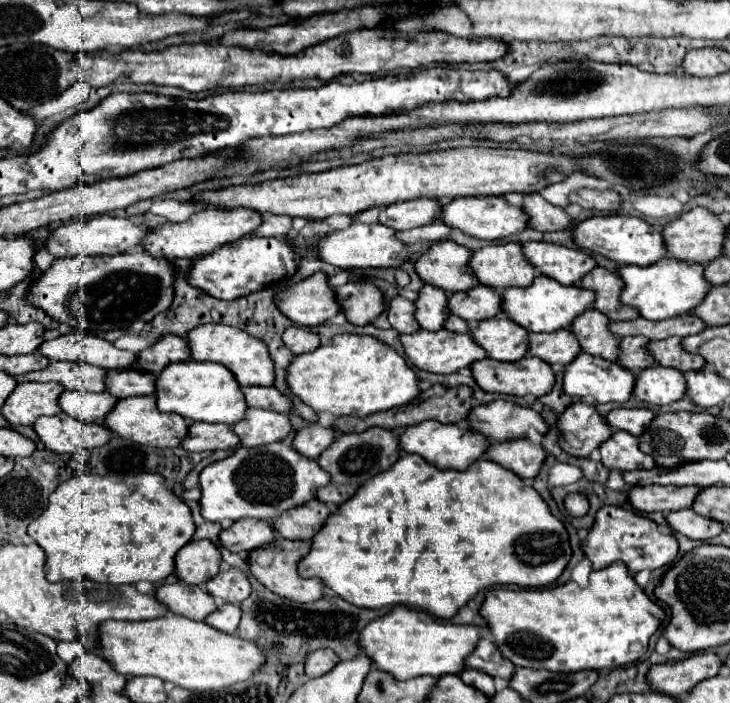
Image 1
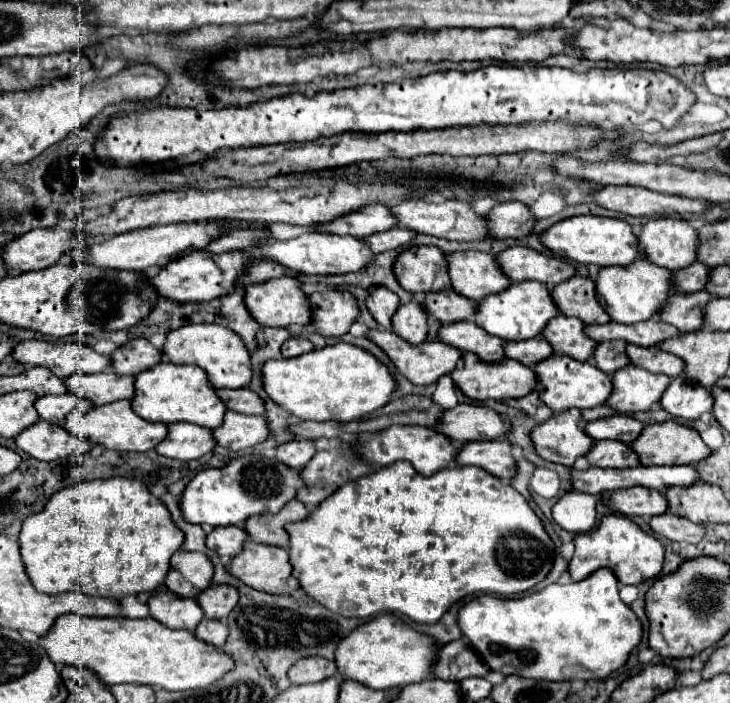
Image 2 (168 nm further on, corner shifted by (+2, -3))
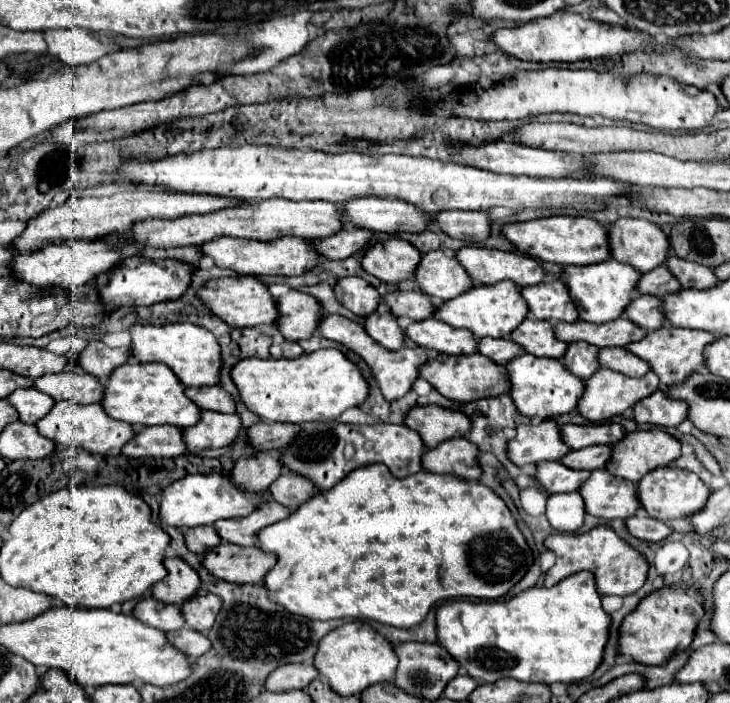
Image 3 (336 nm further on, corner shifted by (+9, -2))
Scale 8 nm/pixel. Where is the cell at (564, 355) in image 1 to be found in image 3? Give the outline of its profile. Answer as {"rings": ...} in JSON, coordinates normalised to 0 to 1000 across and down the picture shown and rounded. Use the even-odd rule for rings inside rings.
{"rings":[[[664,479],[664,482],[656,485],[656,502],[667,505],[673,514],[678,514],[684,519],[692,519],[703,508],[711,508],[716,502],[716,494],[708,491],[700,482],[673,482],[673,479]]]}

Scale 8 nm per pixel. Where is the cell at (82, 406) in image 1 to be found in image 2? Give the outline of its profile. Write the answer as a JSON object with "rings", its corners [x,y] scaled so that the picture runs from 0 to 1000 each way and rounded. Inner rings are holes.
{"rings":[[[82,560],[82,563],[58,563],[49,566],[47,580],[55,592],[55,597],[85,603],[90,589],[96,589],[99,580],[110,580],[110,586],[121,586],[126,580],[123,572],[115,572],[110,566],[101,566],[101,560]]]}

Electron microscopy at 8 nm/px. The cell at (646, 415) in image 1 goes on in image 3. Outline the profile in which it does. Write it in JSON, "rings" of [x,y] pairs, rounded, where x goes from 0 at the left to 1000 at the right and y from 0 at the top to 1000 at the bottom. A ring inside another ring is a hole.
{"rings":[[[810,602],[810,605],[771,605],[771,627],[782,639],[799,639],[807,633],[842,633],[853,624],[856,607],[848,602]]]}

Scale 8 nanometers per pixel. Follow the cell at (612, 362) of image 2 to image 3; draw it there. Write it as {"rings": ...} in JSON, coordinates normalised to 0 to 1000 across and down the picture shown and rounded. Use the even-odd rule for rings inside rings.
{"rings":[[[782,488],[771,508],[771,516],[785,533],[807,539],[821,525],[818,508],[821,508],[821,496],[815,496],[815,491]]]}

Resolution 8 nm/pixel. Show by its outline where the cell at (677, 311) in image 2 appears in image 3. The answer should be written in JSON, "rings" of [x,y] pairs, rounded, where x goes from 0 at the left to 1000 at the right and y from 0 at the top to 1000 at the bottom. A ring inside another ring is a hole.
{"rings":[[[870,420],[867,428],[862,431],[856,448],[867,459],[886,468],[886,474],[892,474],[892,471],[908,465],[911,457],[914,457],[905,434],[908,434],[908,428],[895,422],[895,420]]]}

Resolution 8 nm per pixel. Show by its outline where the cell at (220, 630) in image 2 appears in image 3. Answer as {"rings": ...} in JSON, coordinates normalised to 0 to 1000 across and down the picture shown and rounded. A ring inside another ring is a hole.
{"rings":[[[245,895],[240,900],[229,900],[232,912],[248,923],[259,937],[270,937],[275,935],[278,929],[284,929],[289,923],[289,912],[281,900],[267,900],[267,895]]]}

